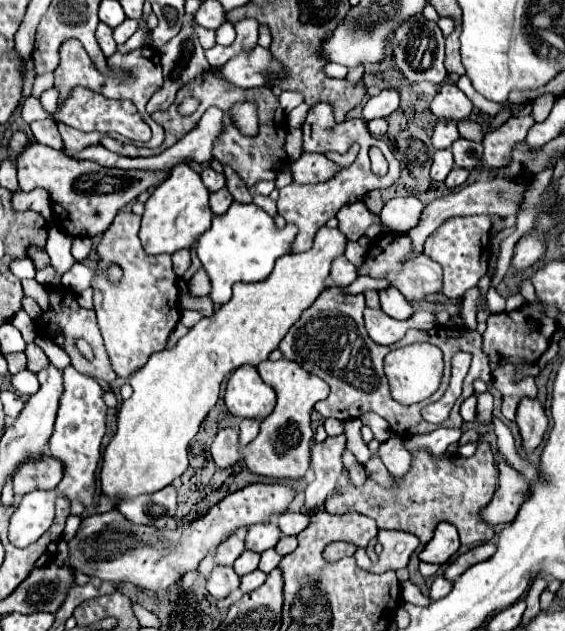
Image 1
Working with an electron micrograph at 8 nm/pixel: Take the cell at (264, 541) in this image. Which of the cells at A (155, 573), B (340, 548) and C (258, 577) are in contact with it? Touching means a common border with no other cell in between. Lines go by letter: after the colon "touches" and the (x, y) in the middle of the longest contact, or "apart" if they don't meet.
A: touches (260, 522)
B: apart
C: apart

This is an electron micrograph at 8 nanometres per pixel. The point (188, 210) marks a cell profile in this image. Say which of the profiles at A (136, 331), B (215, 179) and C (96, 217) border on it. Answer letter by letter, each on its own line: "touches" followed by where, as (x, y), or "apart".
A: touches (142, 245)
B: touches (204, 183)
C: touches (164, 179)

